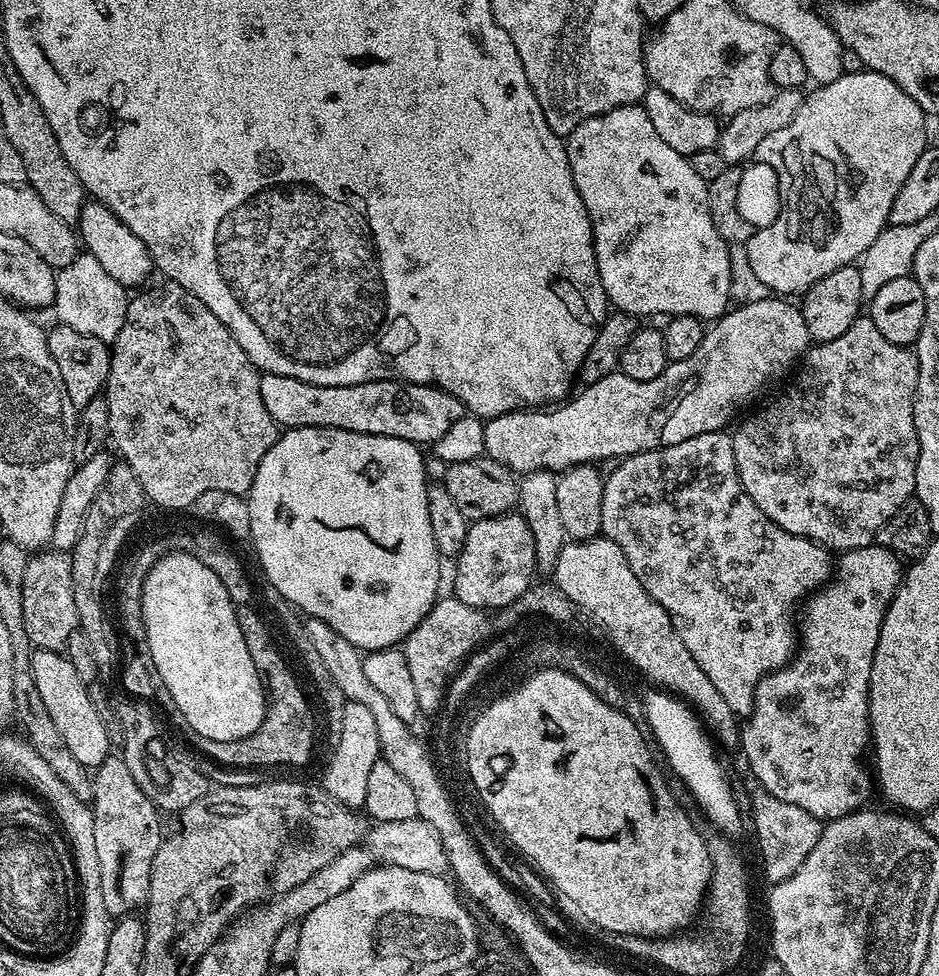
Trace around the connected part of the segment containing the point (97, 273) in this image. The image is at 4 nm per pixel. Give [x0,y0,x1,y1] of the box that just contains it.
[55,254,129,342]

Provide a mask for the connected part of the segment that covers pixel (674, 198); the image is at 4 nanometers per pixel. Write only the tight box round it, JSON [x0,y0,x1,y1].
[566,104,732,322]

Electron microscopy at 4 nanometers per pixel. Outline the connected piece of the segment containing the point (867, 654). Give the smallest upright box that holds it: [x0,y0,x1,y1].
[739,542,902,822]

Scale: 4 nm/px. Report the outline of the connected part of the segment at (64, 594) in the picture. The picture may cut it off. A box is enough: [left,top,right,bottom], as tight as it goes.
[22,550,78,653]

